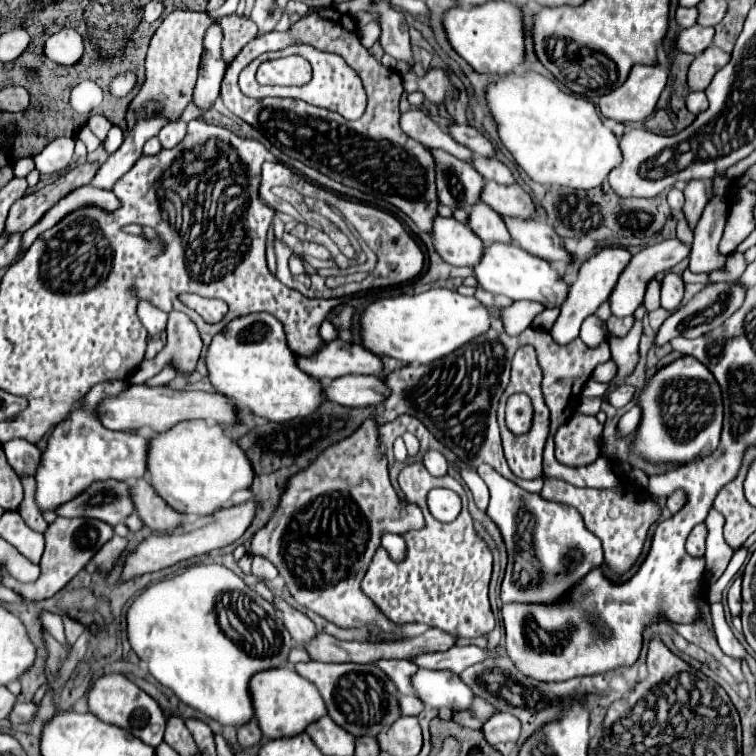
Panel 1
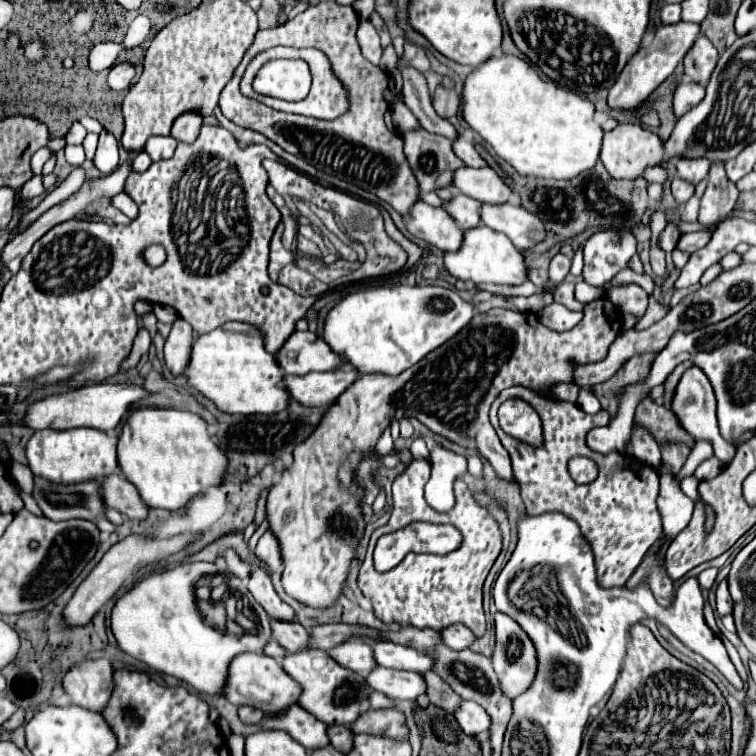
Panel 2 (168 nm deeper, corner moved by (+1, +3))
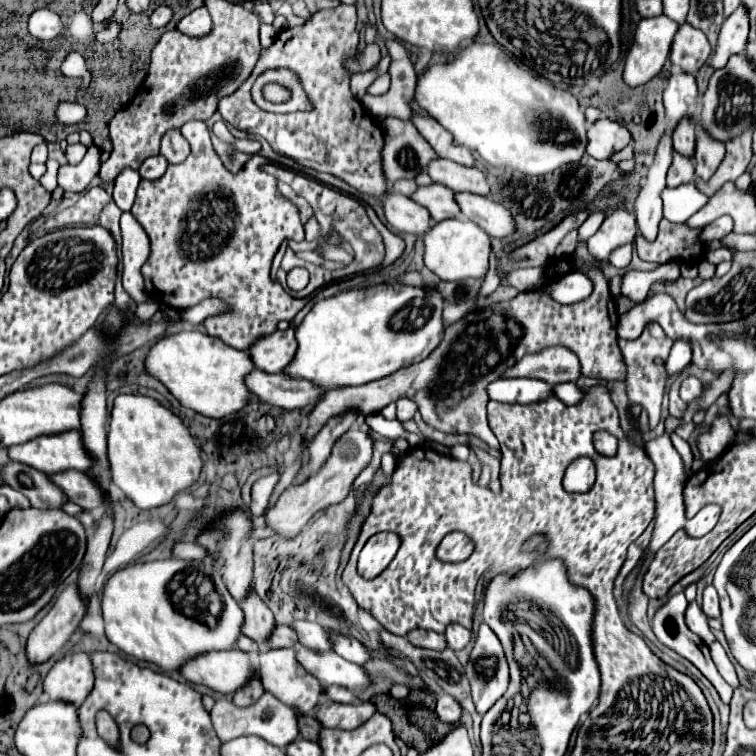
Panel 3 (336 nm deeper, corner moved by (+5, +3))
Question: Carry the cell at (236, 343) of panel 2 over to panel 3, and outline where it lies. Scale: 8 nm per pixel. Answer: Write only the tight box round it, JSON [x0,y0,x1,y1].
[146,330,254,418]

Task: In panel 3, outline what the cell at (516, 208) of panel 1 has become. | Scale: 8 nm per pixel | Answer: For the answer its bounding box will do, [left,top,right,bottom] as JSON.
[428,158,490,196]

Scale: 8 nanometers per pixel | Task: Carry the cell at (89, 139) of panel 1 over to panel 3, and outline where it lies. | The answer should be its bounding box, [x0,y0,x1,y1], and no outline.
[66,142,88,164]

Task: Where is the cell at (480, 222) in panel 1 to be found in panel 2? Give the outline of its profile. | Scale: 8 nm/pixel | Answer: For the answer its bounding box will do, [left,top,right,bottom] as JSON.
[444,194,480,230]

